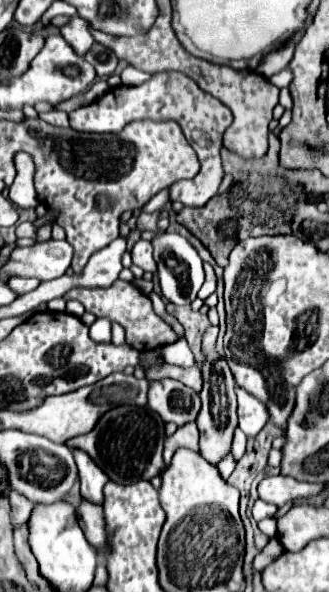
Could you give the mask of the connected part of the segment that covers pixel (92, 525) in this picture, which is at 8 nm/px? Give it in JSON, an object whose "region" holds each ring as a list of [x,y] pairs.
{"region":[[[81,499],[79,509],[77,509],[77,519],[79,519],[79,527],[83,529],[87,541],[97,551],[105,551],[107,549],[107,533],[105,533],[105,521],[103,521],[101,505],[95,505],[91,501]]]}

